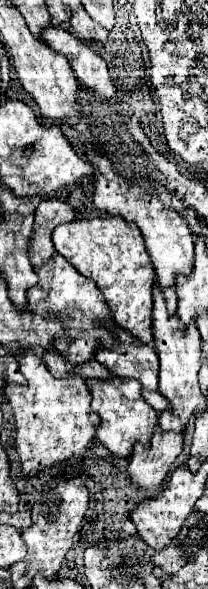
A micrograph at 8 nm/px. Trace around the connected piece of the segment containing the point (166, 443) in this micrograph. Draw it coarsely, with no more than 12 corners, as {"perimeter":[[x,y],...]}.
{"perimeter":[[157,432],[133,454],[131,484],[153,494],[183,450],[183,434]]}

